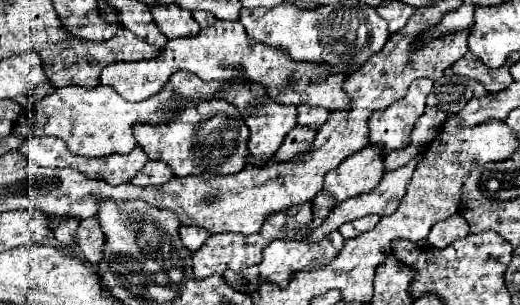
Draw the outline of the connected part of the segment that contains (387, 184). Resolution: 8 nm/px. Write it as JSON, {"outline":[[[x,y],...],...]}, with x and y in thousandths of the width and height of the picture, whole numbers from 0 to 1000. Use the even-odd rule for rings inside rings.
{"outline":[[[796,521],[788,541],[781,541],[773,554],[762,554],[758,567],[742,567],[735,580],[735,593],[727,600],[727,613],[715,620],[712,633],[696,633],[696,639],[685,639],[685,646],[673,646],[673,652],[650,666],[642,679],[642,692],[635,692],[635,705],[623,718],[623,731],[615,744],[608,744],[604,757],[596,757],[585,777],[585,790],[588,797],[619,790],[627,770],[646,757],[658,731],[692,718],[712,698],[723,698],[723,705],[758,698],[769,646],[781,633],[781,607],[788,600],[800,534],[804,534],[804,521]]]}

